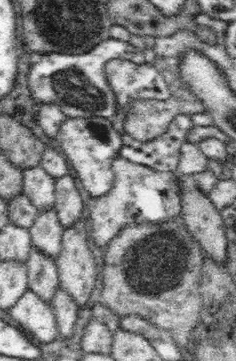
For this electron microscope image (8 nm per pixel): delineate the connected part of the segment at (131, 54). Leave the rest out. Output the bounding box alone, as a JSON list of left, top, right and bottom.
[27,38,143,118]

